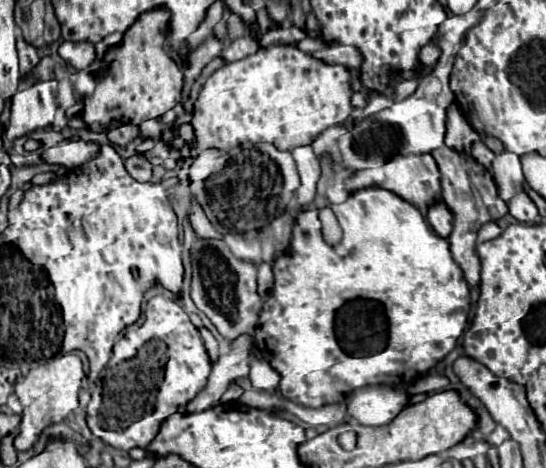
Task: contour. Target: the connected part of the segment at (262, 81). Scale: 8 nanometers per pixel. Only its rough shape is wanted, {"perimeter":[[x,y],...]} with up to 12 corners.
{"perimeter":[[290,44],[228,62],[194,104],[196,148],[312,144],[350,72]]}

